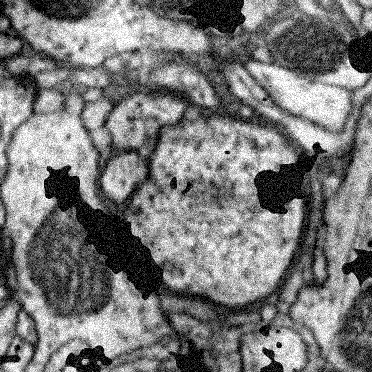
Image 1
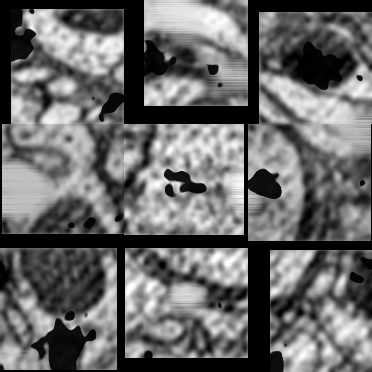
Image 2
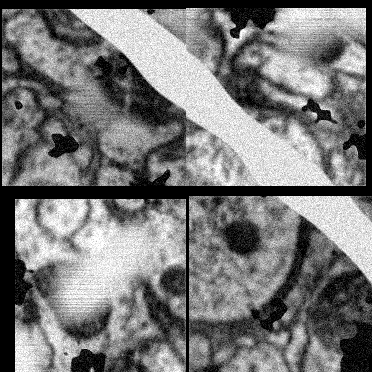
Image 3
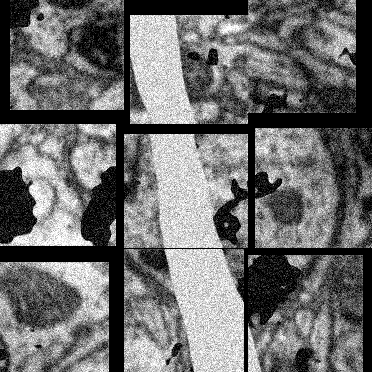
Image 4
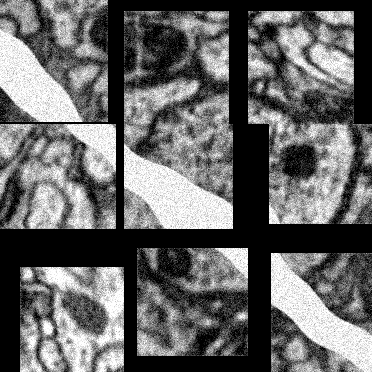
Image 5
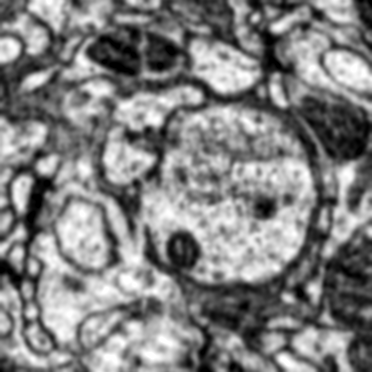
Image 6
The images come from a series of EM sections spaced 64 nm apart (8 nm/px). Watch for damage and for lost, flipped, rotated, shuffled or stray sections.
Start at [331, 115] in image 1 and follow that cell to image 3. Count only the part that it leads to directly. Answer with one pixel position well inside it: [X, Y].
[292, 74]

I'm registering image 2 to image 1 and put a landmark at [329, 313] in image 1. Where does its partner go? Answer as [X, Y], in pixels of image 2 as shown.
[351, 314]

